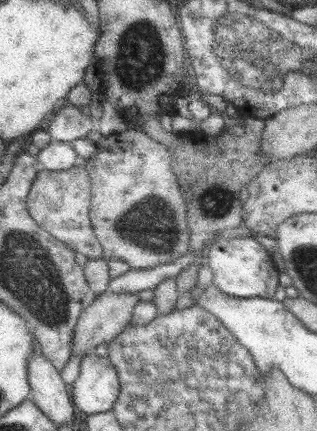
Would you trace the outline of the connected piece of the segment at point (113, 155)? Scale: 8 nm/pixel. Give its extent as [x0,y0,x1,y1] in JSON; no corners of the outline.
[81,128,191,269]

